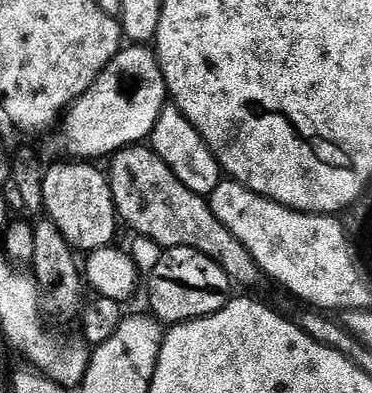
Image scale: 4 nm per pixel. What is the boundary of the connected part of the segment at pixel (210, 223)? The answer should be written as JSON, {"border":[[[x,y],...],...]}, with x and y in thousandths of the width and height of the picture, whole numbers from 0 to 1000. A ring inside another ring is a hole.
{"border":[[[355,372],[296,399],[298,491],[317,557],[331,560],[374,601],[430,621],[430,634],[516,631],[583,667],[634,725],[675,733],[691,705],[685,659],[669,636],[573,545],[548,501],[519,494],[419,387],[395,372]]]}

